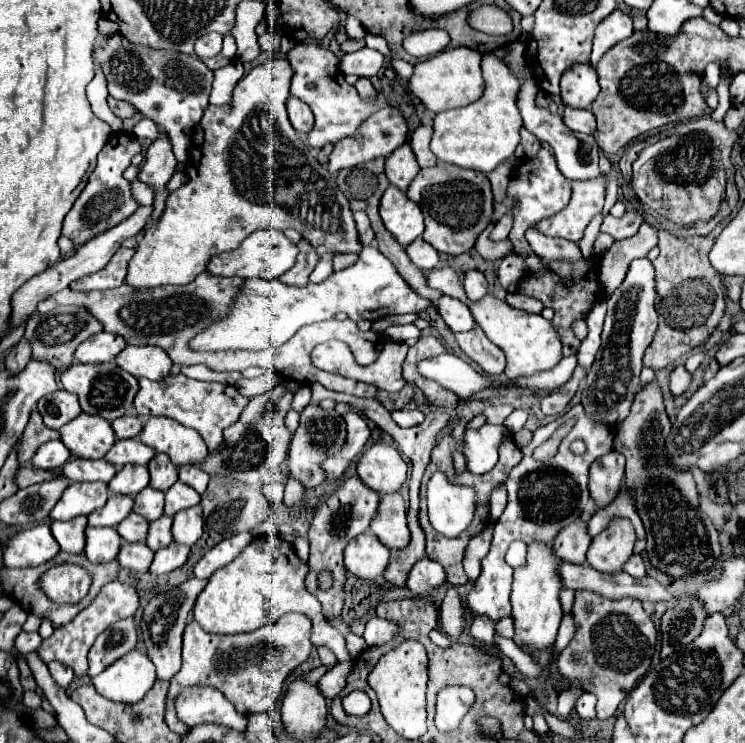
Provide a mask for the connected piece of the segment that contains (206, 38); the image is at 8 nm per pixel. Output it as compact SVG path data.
M212 32L199 37L194 45L196 55L200 59L207 59L216 56L222 48L223 36Z

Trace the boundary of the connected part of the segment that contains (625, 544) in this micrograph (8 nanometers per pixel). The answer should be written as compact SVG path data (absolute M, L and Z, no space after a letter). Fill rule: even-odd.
M614 518L606 530L592 538L586 560L600 572L622 572L622 566L632 556L636 544L636 532L632 522L626 518Z

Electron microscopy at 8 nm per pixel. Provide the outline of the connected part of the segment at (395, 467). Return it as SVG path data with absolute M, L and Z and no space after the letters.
M376 442L356 464L356 472L360 480L378 494L398 492L406 480L406 462L394 446Z

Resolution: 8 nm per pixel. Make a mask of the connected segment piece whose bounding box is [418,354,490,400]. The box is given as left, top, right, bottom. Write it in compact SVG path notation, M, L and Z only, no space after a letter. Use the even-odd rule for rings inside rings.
M440 354L418 362L420 376L438 382L440 386L452 390L460 398L470 398L472 394L490 388L490 382L484 374L474 372L462 358L454 354Z

